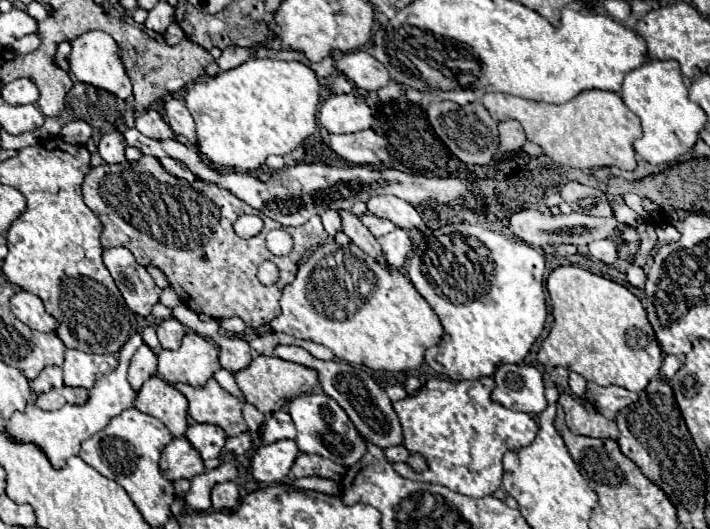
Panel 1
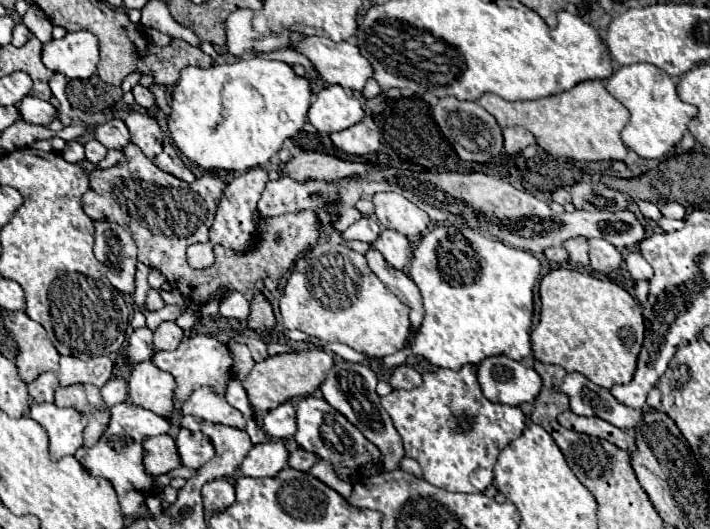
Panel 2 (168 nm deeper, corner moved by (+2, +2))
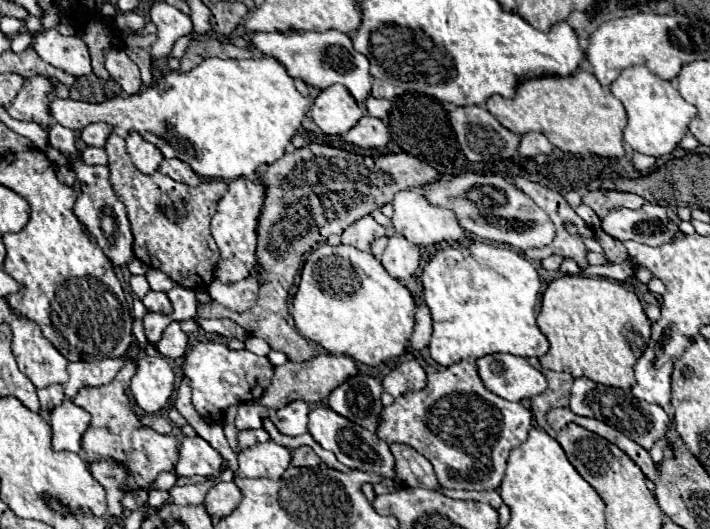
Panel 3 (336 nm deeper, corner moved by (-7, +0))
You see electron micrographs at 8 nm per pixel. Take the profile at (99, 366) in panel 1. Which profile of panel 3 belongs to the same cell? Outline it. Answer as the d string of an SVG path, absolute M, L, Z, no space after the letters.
M106 358L100 362L70 362L68 364L70 380L64 386L66 388L64 392L68 398L72 398L76 396L78 388L110 384L122 366L124 358Z

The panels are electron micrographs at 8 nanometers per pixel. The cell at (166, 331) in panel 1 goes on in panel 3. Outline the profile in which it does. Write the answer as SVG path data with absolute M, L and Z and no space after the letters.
M172 322L164 330L162 340L156 344L156 348L162 356L168 356L168 358L176 360L176 358L182 358L186 354L186 344L188 344L188 336L182 332L178 322Z

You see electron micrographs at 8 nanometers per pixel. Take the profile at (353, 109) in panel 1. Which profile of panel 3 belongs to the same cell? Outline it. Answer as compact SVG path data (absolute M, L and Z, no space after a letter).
M334 84L318 94L318 98L312 104L310 116L324 134L340 136L354 128L358 120L364 116L364 112L344 86Z

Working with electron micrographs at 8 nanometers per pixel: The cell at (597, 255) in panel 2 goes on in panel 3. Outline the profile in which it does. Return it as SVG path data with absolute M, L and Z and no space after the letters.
M594 228L594 236L596 236L596 242L602 246L602 252L590 252L588 254L588 262L590 264L620 264L620 262L626 262L628 260L628 252L624 248L622 242L610 238L608 234L604 234L600 228Z

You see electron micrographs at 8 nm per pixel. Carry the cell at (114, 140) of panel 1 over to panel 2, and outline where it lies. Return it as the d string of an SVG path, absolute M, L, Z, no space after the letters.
M89 140L89 142L85 144L85 158L87 158L91 164L99 164L99 162L105 158L105 154L107 154L107 148L105 148L101 142Z

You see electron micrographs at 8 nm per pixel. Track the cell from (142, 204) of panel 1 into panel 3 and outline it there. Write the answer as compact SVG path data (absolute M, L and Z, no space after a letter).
M118 134L108 138L106 152L112 190L126 206L128 220L132 220L136 258L150 268L162 270L184 288L208 288L220 258L220 250L210 234L210 220L216 214L218 200L226 192L226 182L204 180L200 186L192 188L162 172L142 174L126 152L126 140Z

